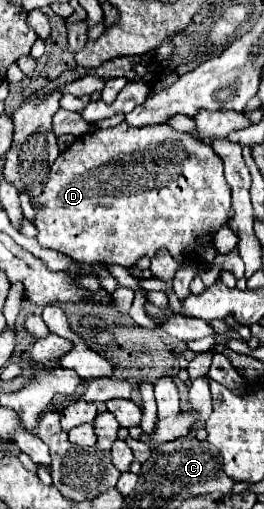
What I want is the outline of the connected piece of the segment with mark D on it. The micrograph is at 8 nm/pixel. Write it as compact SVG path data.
M120 123L82 135L72 147L60 153L52 165L44 193L34 201L46 205L46 211L36 213L34 219L38 243L62 251L80 263L132 267L138 259L154 259L160 249L166 249L176 263L190 259L200 265L212 265L218 255L212 245L214 233L226 225L230 213L230 185L226 185L222 159L208 143L188 133L178 133L168 125L130 127L128 123Z

